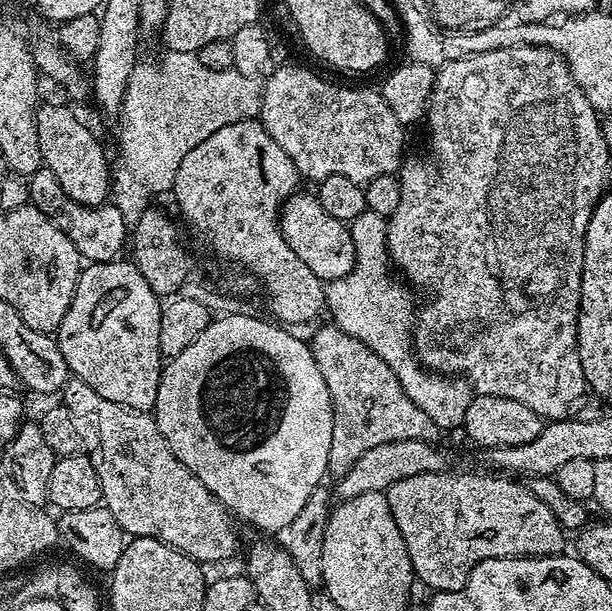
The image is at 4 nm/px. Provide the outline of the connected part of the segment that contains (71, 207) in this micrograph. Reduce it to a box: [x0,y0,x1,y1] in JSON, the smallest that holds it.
[29,167,128,262]

